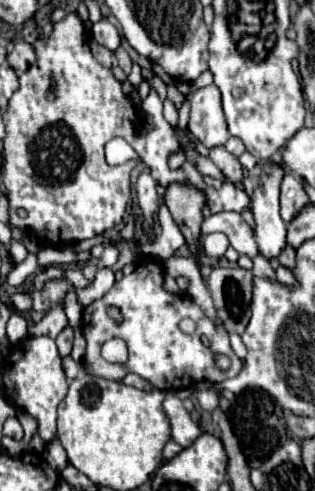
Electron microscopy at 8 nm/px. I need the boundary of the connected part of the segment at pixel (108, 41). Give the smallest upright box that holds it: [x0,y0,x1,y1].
[92,19,120,51]

